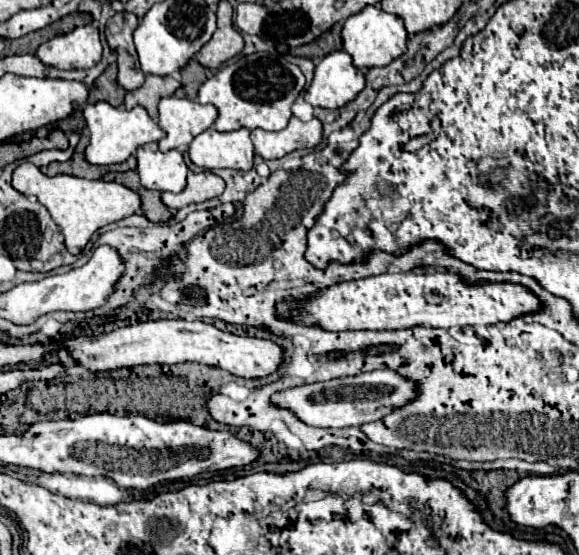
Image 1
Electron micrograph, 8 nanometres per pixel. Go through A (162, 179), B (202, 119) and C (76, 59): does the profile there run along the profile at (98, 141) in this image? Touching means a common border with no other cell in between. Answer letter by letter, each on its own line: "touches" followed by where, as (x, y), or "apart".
A: touches (145, 143)
B: touches (161, 129)
C: apart

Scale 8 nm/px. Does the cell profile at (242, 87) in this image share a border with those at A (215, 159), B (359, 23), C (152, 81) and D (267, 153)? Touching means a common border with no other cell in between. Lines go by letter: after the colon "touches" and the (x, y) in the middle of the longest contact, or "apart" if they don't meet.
A: touches (231, 130)
B: apart
C: apart
D: touches (272, 130)

